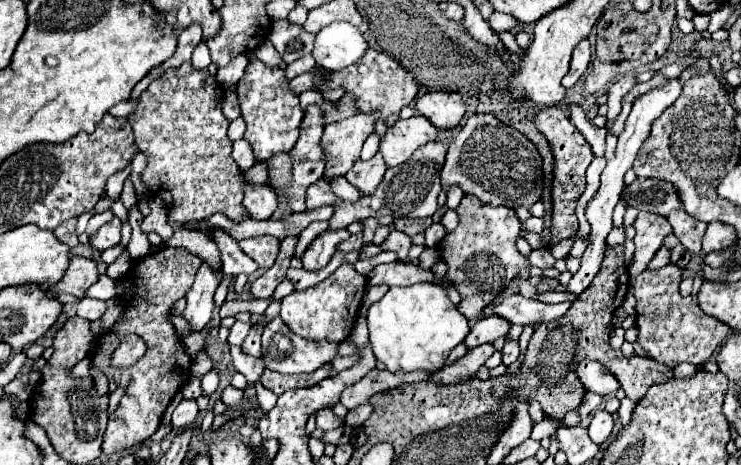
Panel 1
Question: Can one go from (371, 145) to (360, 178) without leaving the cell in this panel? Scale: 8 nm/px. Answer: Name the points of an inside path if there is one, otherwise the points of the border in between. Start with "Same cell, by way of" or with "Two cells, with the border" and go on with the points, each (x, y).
Two cells, with the border (360, 160), (364, 160), (364, 162), (366, 162), (367, 160), (371, 160), (371, 158), (373, 158), (373, 156), (375, 156), (375, 154), (379, 152)

